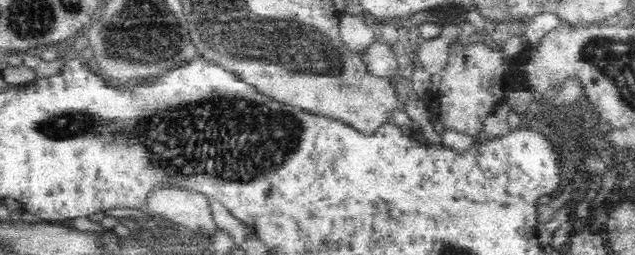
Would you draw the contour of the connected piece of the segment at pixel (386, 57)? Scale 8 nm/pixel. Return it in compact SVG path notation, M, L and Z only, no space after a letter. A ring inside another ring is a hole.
M380 38L361 54L369 74L375 77L392 77L399 73L397 58L389 43Z

